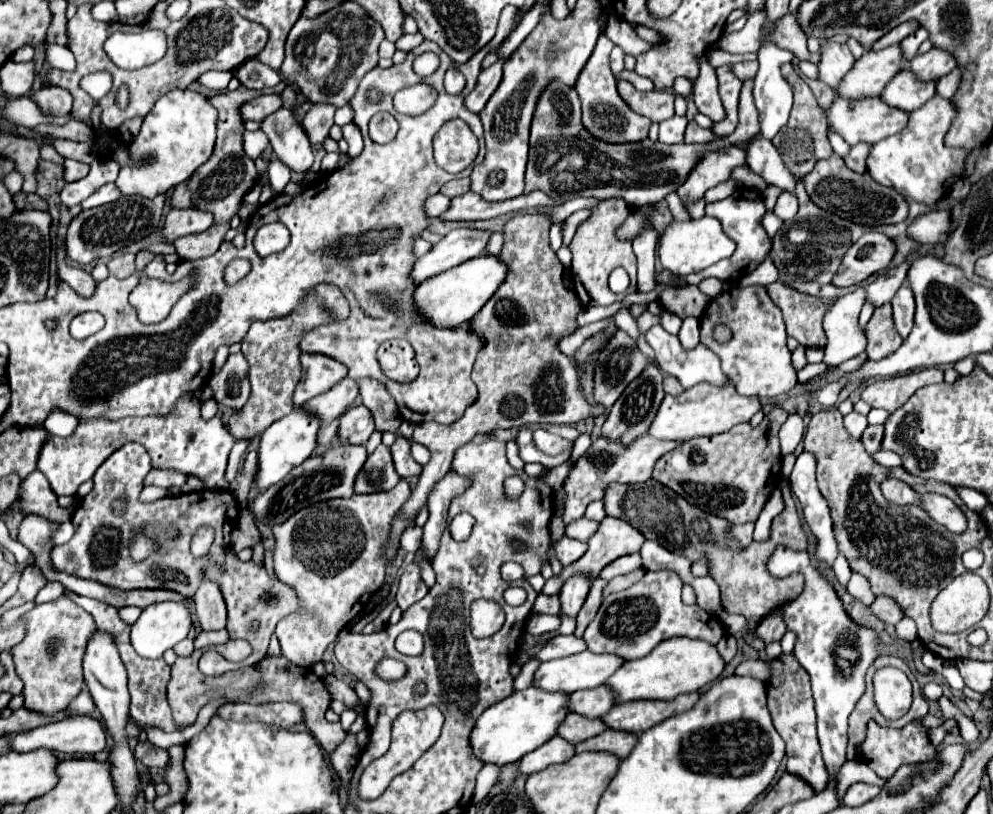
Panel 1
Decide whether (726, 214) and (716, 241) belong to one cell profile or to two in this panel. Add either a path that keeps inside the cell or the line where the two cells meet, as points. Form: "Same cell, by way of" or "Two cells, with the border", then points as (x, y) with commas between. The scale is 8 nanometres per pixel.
Two cells, with the border (692, 273), (707, 269), (718, 263), (718, 261), (731, 257), (736, 250), (734, 240), (726, 235), (720, 221), (715, 217), (705, 214)

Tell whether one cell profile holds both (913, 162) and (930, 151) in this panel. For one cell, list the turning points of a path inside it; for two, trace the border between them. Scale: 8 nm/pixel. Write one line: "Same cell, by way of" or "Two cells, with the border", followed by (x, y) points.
Same cell, by way of (914, 161)

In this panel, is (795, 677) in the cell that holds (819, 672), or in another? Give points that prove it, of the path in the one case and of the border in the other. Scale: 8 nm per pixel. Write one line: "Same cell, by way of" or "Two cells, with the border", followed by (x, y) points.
Two cells, with the border (793, 654), (796, 656), (798, 663), (807, 671), (807, 676), (810, 676), (811, 690), (815, 703), (815, 716), (817, 716), (816, 728), (822, 753)

